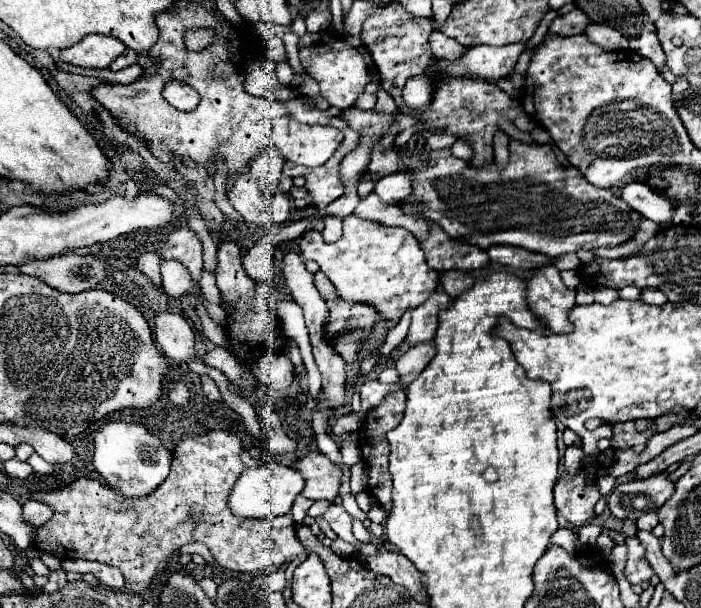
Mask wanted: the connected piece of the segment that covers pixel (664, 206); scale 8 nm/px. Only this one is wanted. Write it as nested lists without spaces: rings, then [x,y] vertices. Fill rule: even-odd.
[[[629,182],[621,190],[621,198],[647,220],[657,224],[671,224],[673,204],[669,204],[669,200],[657,194],[651,186],[645,186],[643,182]]]

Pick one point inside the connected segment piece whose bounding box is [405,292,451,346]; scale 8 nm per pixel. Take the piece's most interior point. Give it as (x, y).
(423, 318)

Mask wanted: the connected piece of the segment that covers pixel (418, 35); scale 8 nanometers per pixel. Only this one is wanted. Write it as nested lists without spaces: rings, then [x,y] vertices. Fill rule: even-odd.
[[[389,2],[389,4],[379,4],[379,10],[369,16],[363,24],[361,30],[361,42],[369,48],[375,68],[381,78],[381,86],[393,96],[396,104],[405,113],[411,113],[405,102],[401,98],[401,88],[409,76],[421,74],[421,70],[433,62],[431,48],[427,46],[427,36],[435,24],[427,22],[425,18],[417,18],[407,14],[399,2]],[[413,42],[413,44],[411,44]]]

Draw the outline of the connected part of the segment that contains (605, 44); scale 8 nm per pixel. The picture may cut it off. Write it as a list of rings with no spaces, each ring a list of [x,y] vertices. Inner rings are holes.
[[[589,24],[585,34],[589,36],[589,40],[597,46],[601,46],[603,50],[621,50],[621,42],[623,36],[619,30],[613,30],[613,26],[605,26],[605,24]]]

